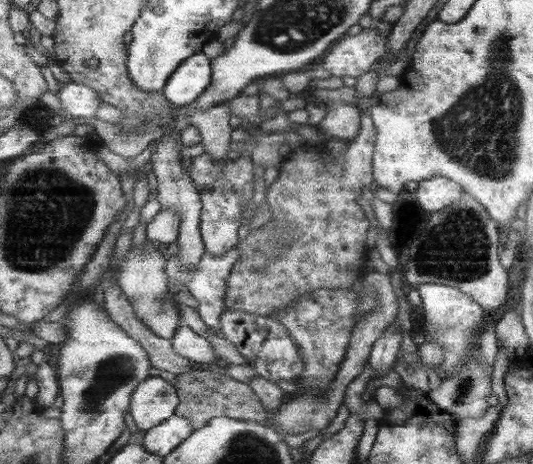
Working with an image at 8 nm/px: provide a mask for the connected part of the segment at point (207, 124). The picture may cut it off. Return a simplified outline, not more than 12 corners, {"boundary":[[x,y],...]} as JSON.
{"boundary":[[230,101],[188,120],[203,134],[206,153],[223,166],[231,154]]}

